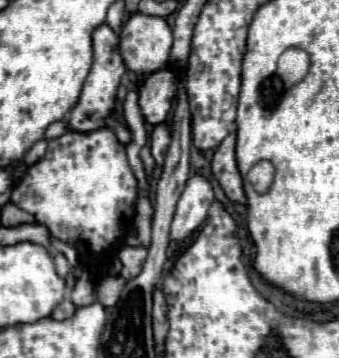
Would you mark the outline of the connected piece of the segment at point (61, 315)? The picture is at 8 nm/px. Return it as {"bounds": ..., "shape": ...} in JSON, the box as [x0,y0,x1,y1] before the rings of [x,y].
{"bounds":[51,299,75,319],"shape":[[[63,299],[57,307],[55,307],[55,311],[51,313],[51,317],[53,319],[69,319],[73,313],[75,313],[75,305],[71,303],[71,299]]]}

